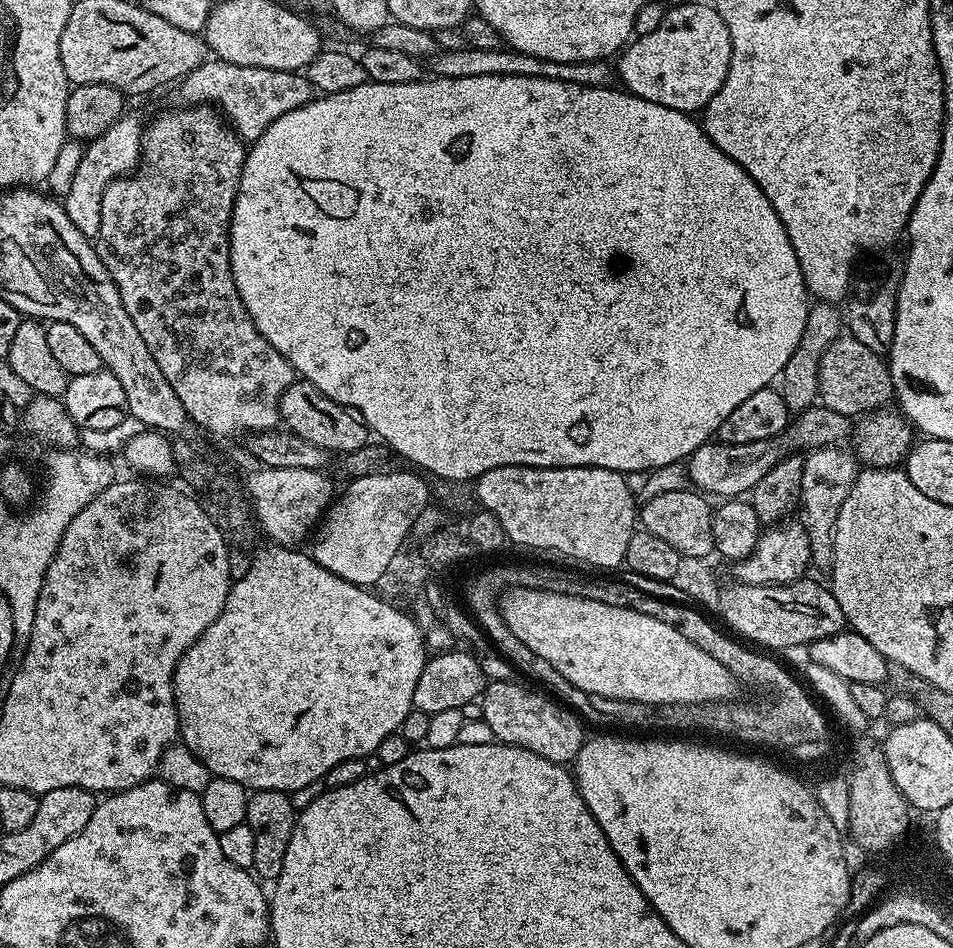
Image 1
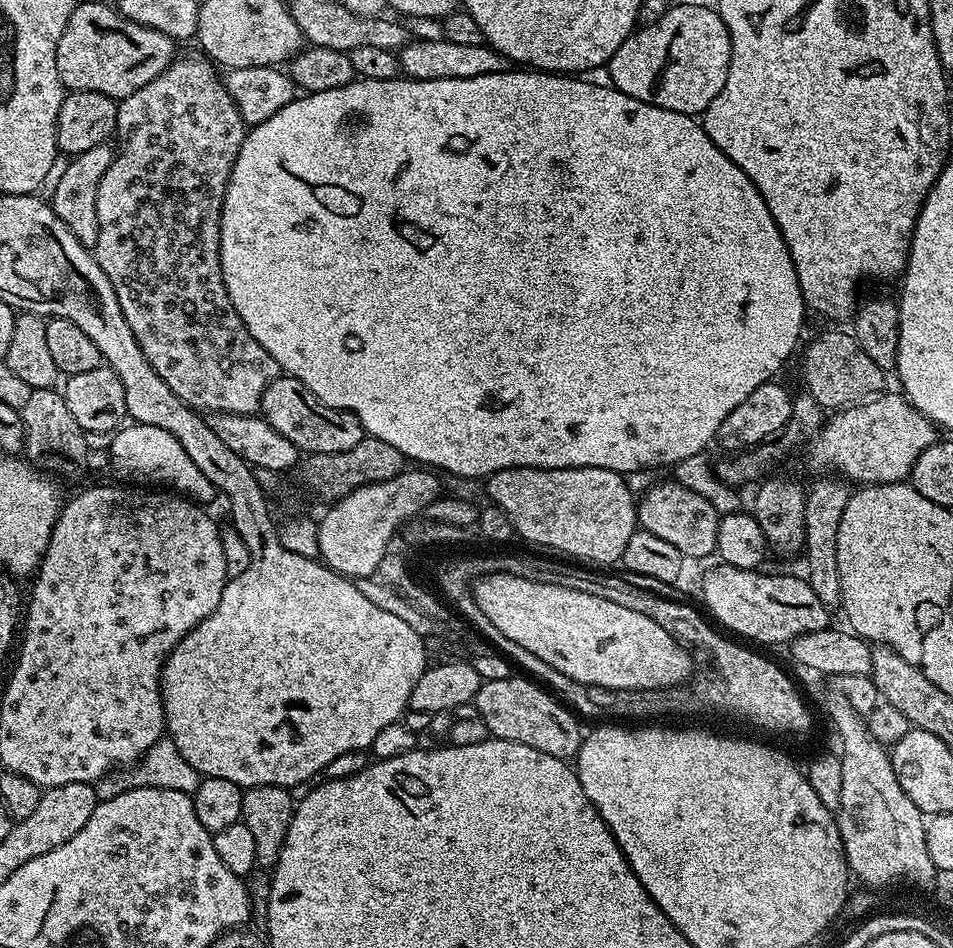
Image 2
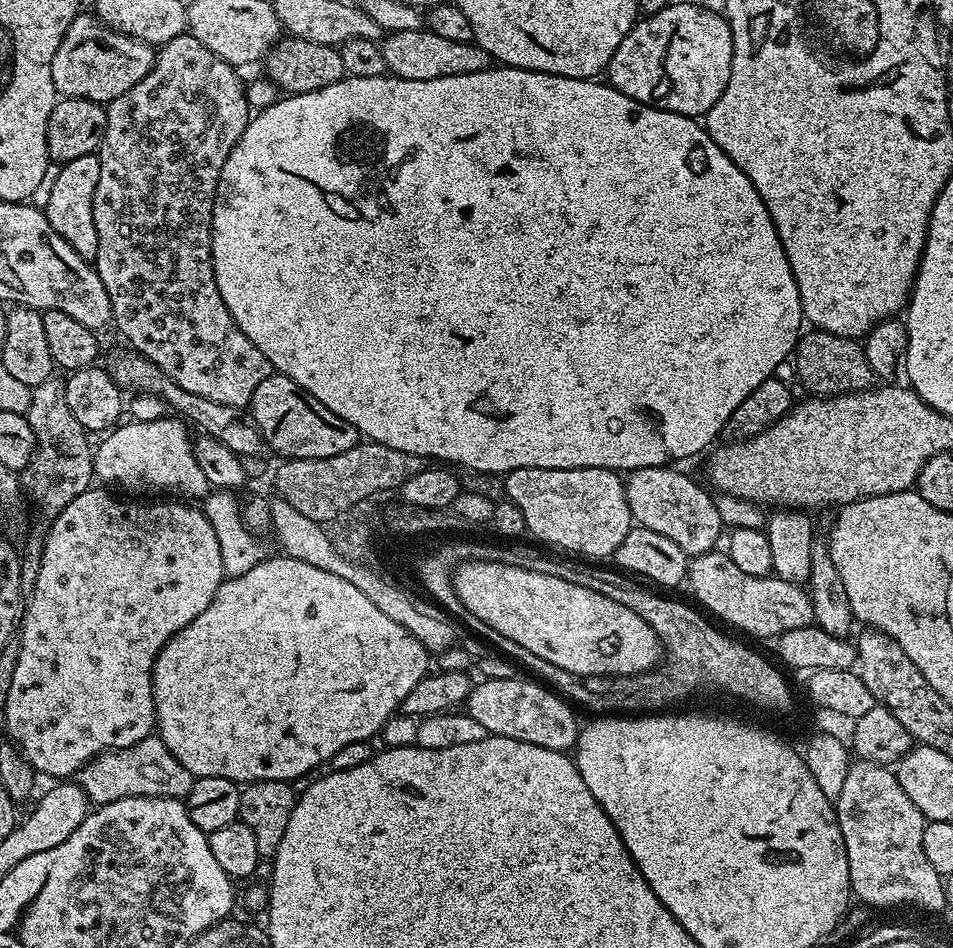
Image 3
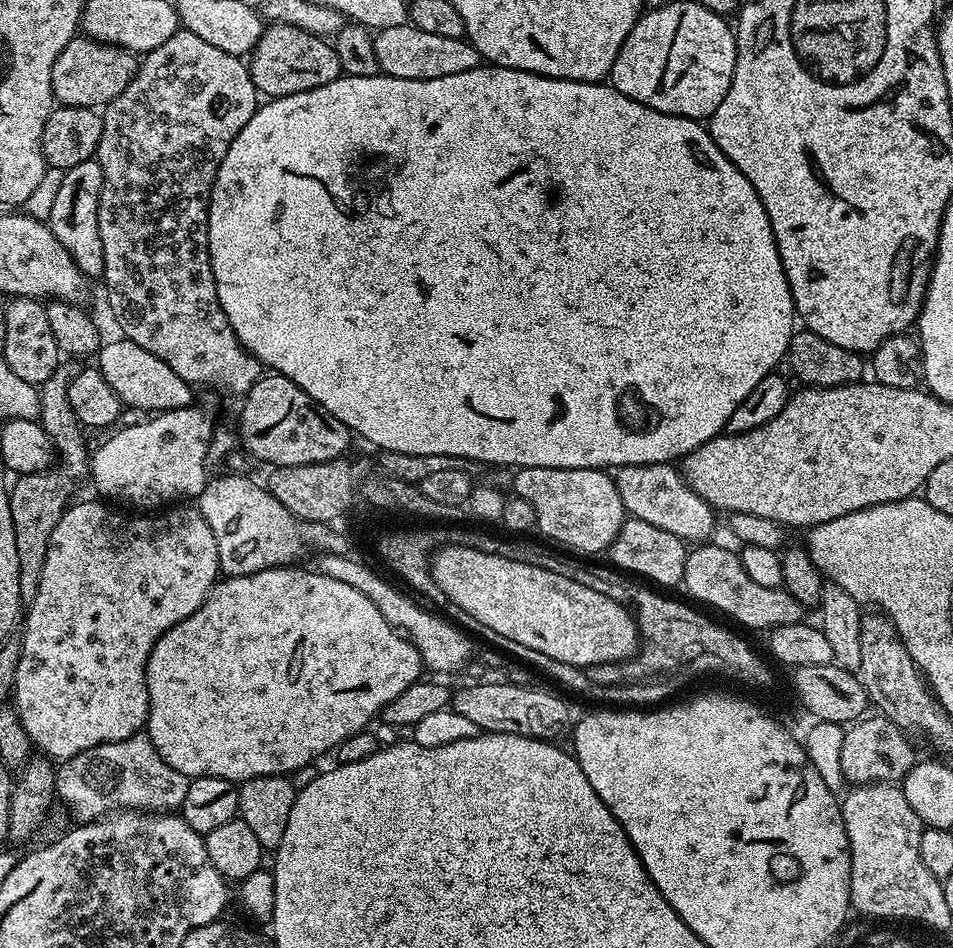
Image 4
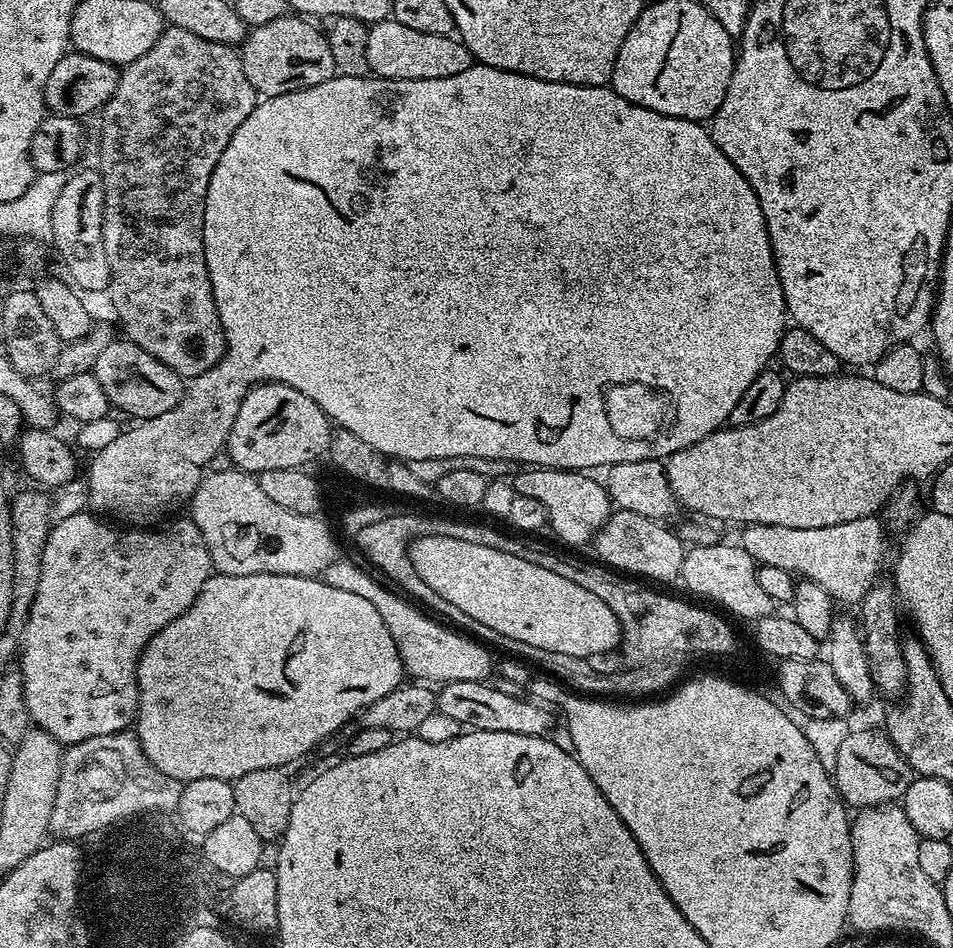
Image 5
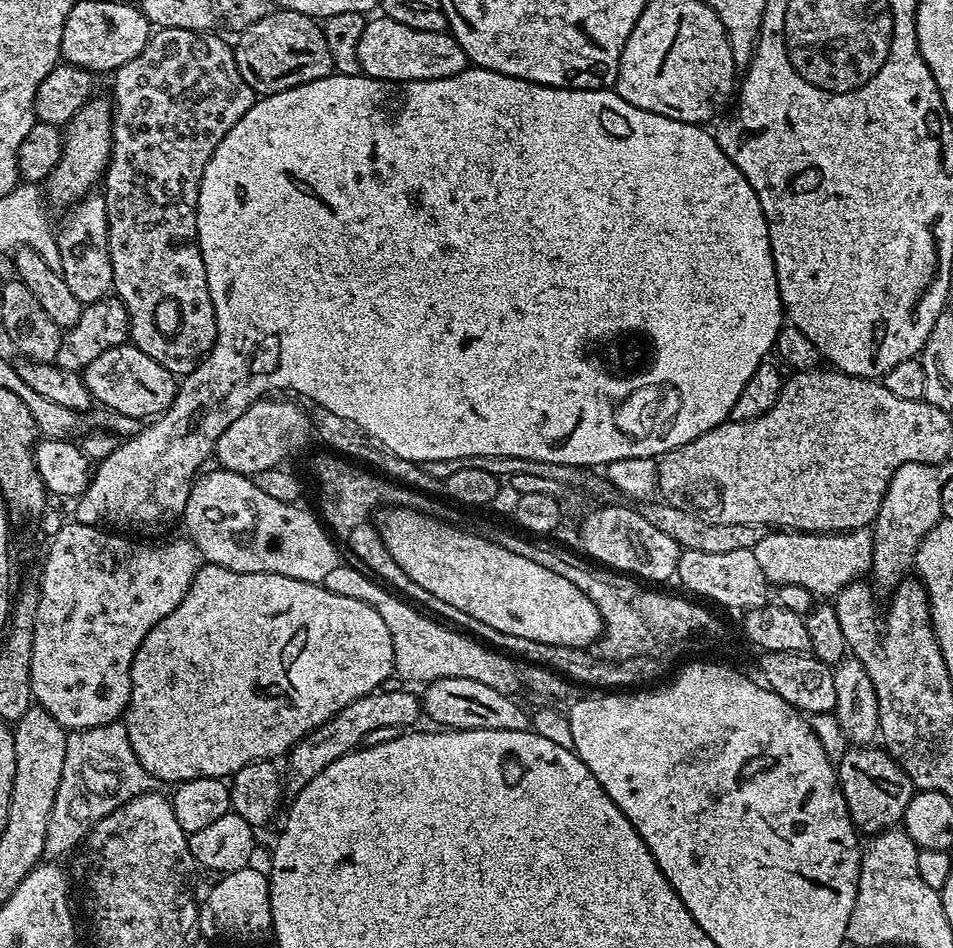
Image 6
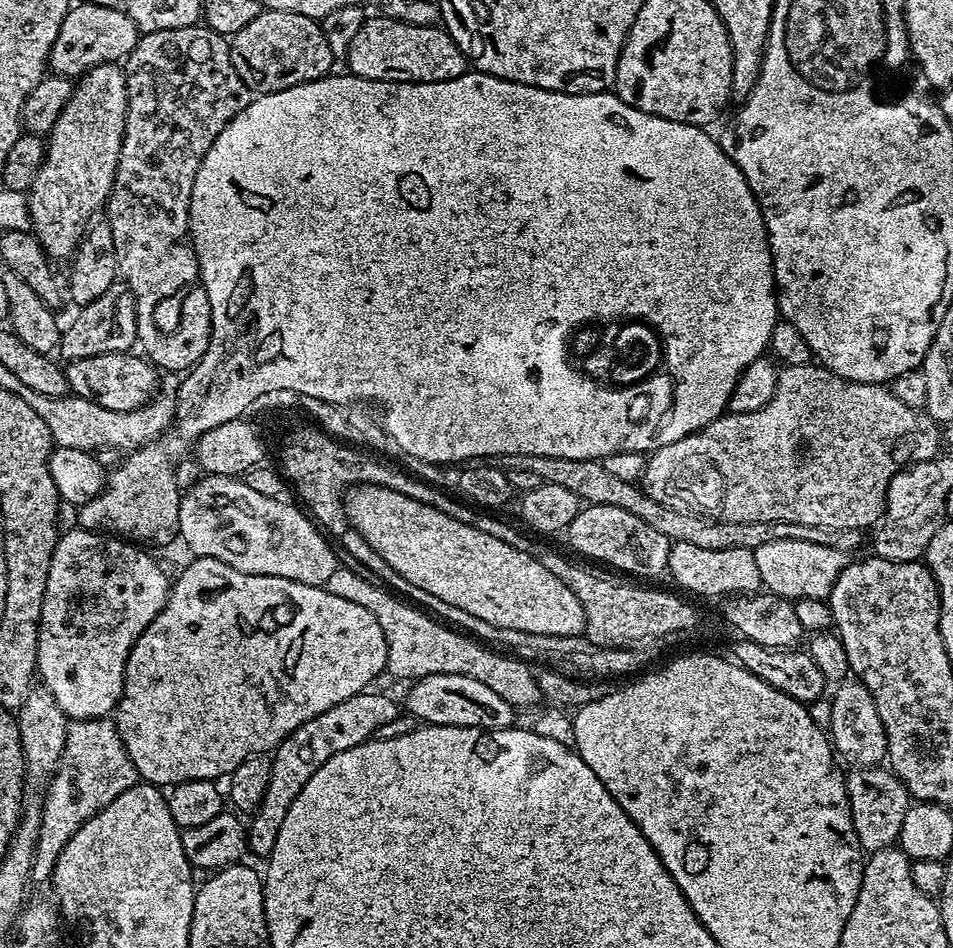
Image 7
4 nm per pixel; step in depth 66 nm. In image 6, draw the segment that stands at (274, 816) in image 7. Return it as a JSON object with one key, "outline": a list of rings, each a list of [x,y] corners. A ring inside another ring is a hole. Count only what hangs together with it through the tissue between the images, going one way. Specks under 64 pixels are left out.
{"outline":[[[389,687],[377,690],[362,698],[352,700],[350,706],[343,708],[334,718],[330,718],[322,726],[313,728],[297,742],[286,754],[288,769],[282,772],[282,788],[289,797],[298,795],[330,762],[342,758],[348,752],[355,752],[371,737],[374,730],[383,730],[385,726],[394,726],[401,730],[413,727],[416,719],[422,716],[422,700],[412,692],[403,692],[400,688]],[[388,691],[389,692],[384,692]],[[365,739],[365,740],[364,740]]]}

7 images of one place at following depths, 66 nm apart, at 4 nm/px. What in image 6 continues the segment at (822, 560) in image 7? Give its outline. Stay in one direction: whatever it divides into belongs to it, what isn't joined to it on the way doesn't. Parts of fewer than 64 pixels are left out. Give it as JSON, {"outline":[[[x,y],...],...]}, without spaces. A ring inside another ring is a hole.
{"outline":[[[770,530],[751,550],[769,585],[802,586],[816,598],[836,597],[838,586],[853,583],[854,574],[863,577],[872,566],[872,542],[856,542],[856,535],[854,538],[818,538],[818,532]],[[832,548],[840,548],[840,580],[832,580],[832,572],[824,572],[824,580],[816,580],[816,556],[832,556]]]}

